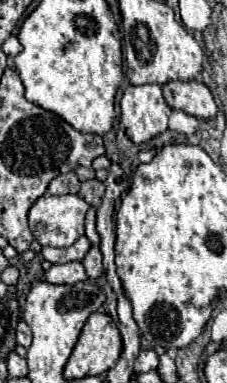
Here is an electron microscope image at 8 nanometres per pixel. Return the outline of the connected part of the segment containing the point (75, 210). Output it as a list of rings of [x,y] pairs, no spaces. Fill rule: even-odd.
[[[43,195],[39,197],[33,207],[29,209],[29,227],[35,235],[35,239],[45,247],[45,245],[53,245],[53,247],[71,247],[83,233],[83,221],[85,221],[85,213],[89,209],[89,203],[83,201],[79,195],[61,195],[61,197],[53,197],[53,195]]]

